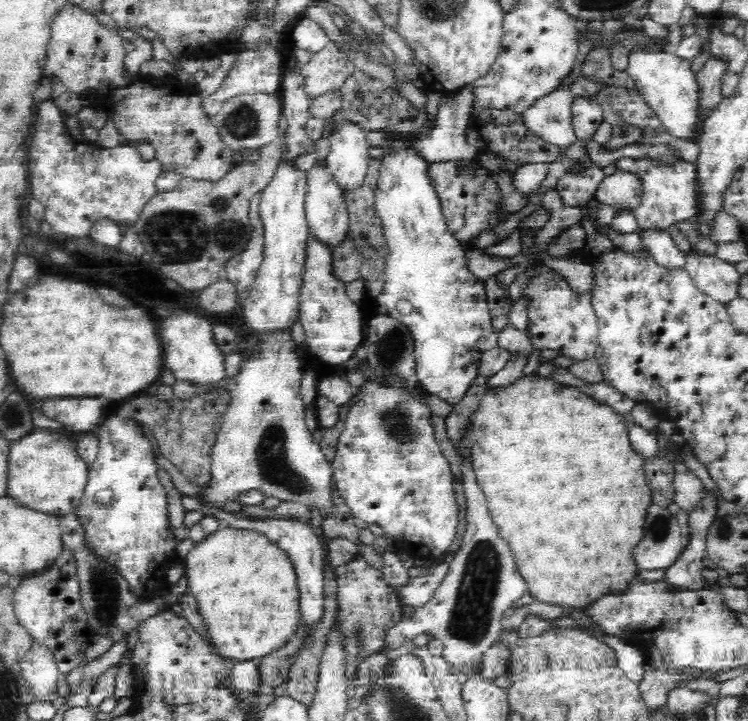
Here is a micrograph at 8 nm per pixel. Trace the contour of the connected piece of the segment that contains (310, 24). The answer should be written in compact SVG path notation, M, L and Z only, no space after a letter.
M308 17L300 18L296 24L291 27L288 34L293 42L293 51L299 49L304 52L316 54L330 42L324 29Z

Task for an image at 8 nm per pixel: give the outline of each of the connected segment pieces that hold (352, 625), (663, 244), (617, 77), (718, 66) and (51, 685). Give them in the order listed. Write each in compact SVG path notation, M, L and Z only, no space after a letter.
M357 555L350 562L335 566L334 572L338 583L338 608L333 630L343 652L343 675L350 683L360 676L362 662L383 652L388 632L403 619L403 611L396 588L386 582L380 569L368 565L362 556Z
M654 232L644 236L644 243L650 245L650 251L654 260L670 272L684 271L686 268L686 252L680 251L672 241L669 233Z
M591 49L581 65L582 76L601 85L635 88L634 80L629 74L617 73L611 64L609 50Z
M710 54L704 64L695 72L696 79L700 83L700 97L704 110L716 108L716 105L723 99L722 77L730 68L730 61L722 55Z
M31 643L24 658L19 660L18 668L22 678L28 683L34 701L52 701L60 678L52 652L44 646Z

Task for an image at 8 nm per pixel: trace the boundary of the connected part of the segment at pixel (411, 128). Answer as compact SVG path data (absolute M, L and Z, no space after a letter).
M357 70L346 80L346 84L343 84L340 95L340 116L359 124L365 131L396 128L422 135L432 132L436 124L436 118L430 118L426 109L415 108L404 96L396 93L394 88Z

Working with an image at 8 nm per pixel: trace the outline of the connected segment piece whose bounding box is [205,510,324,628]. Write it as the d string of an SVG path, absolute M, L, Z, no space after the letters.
M216 510L216 512L208 512L207 516L219 518L219 522L226 528L236 530L250 530L263 534L271 540L272 544L282 548L288 554L288 560L294 564L294 570L297 578L297 586L299 590L299 609L301 617L309 626L322 616L323 609L323 548L320 543L320 537L314 532L312 524L308 520L302 518L280 518L280 516L259 518L258 516L248 516L246 513L226 512L224 510Z

